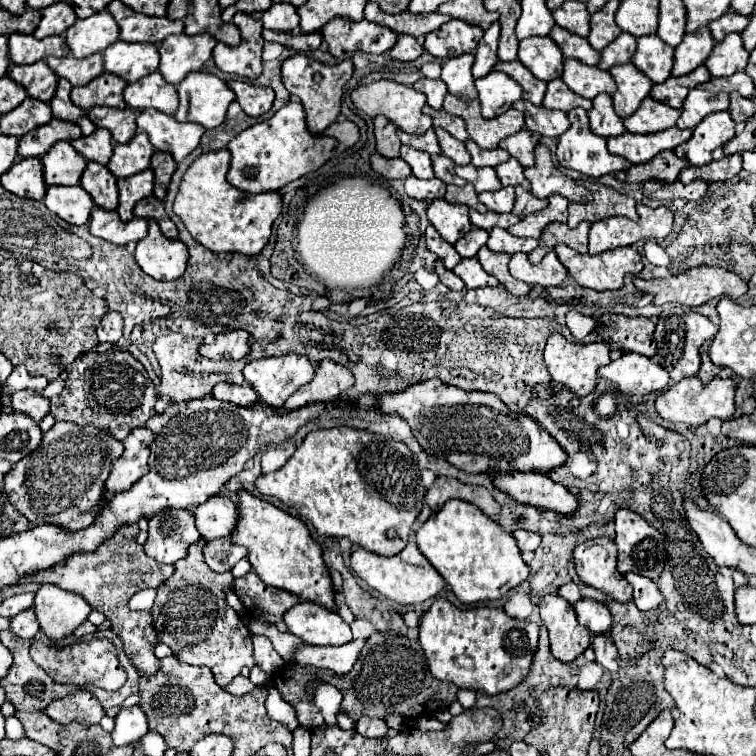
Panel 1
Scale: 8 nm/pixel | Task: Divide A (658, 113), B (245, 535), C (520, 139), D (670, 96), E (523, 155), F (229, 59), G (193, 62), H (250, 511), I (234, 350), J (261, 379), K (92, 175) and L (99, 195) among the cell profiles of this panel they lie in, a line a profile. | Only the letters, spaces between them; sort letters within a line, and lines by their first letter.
A
B H
C E
D
F
G
I
J
K L

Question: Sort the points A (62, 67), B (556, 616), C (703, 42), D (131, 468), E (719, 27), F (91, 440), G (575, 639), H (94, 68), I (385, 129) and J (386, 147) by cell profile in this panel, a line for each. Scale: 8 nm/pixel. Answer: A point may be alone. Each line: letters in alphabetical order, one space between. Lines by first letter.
A H
B G
C
D
E
F
I J

